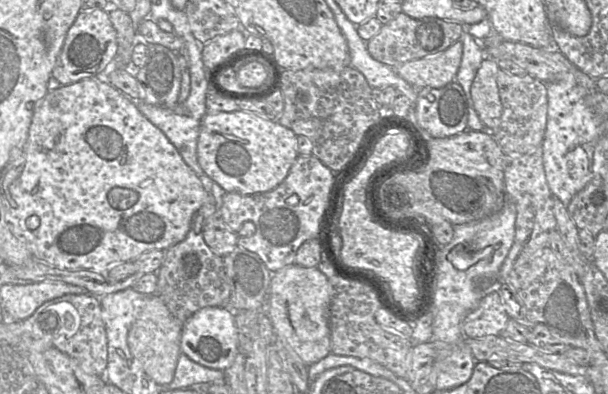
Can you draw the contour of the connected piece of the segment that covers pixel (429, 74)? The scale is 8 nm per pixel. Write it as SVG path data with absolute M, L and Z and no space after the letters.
M460 41L443 52L391 67L402 79L417 89L442 88L456 82L463 53Z

